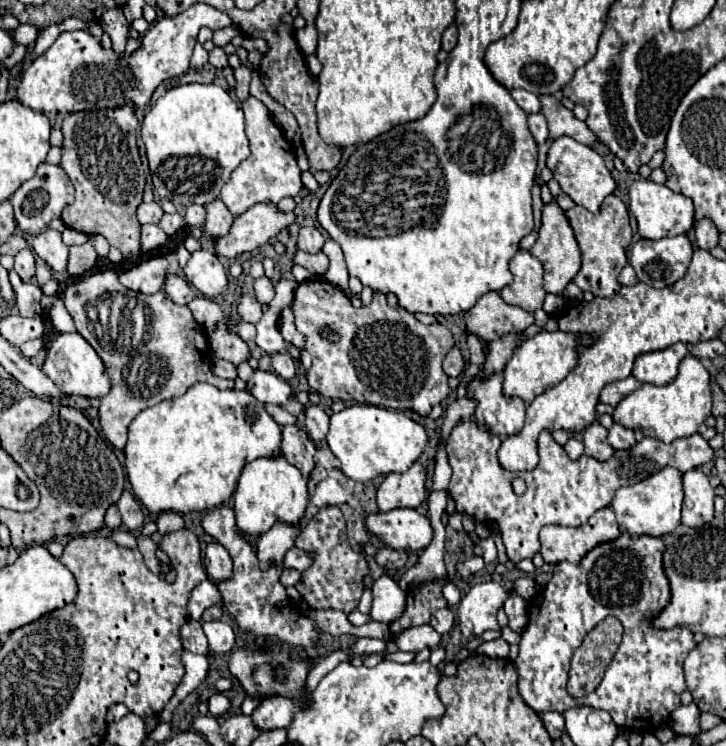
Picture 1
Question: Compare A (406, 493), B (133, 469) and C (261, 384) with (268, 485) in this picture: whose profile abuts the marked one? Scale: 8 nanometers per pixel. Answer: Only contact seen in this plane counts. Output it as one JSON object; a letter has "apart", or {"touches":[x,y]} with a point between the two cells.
{"A":"apart","B":{"touches":[242,470]},"C":"apart"}

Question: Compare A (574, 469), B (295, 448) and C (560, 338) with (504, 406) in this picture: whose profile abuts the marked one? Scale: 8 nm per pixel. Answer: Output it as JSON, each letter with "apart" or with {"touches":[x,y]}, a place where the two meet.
{"A":{"touches":[487,429]},"B":"apart","C":{"touches":[508,396]}}

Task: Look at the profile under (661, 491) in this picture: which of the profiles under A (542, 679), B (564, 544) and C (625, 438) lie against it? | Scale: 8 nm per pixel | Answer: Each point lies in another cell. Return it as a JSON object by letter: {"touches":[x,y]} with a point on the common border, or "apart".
{"A":{"touches":[641,536]},"B":{"touches":[615,518]},"C":"apart"}

